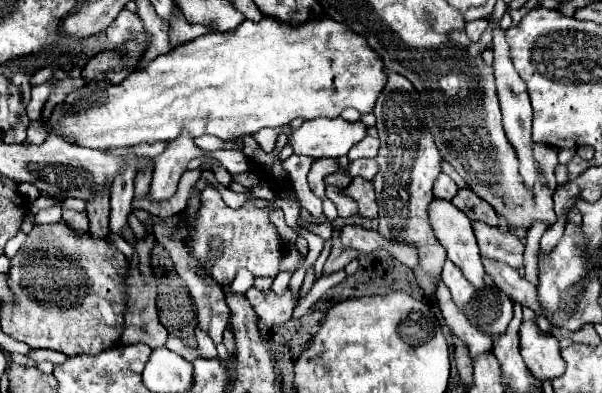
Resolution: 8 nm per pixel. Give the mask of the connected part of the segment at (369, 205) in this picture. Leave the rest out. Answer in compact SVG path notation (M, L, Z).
M356 176L352 180L352 184L346 188L346 194L358 202L360 216L364 216L364 218L378 216L378 206L376 206L376 198L374 198L374 184L370 180L362 180L360 176Z

